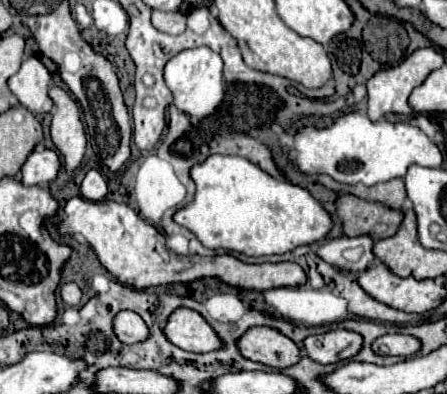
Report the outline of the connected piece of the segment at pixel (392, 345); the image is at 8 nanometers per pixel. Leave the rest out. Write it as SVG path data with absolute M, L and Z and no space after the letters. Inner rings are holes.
M382 335L372 343L374 351L380 355L400 355L400 357L412 357L422 349L422 343L414 339L414 335Z

